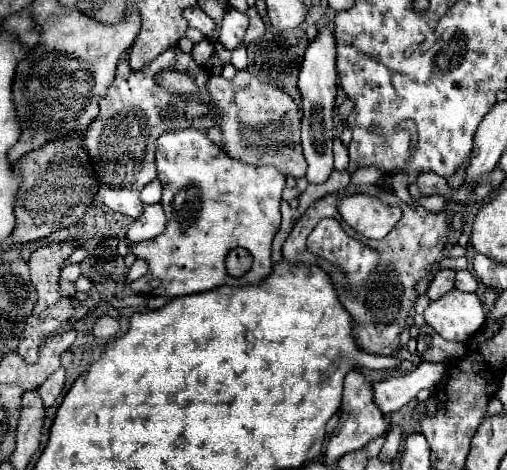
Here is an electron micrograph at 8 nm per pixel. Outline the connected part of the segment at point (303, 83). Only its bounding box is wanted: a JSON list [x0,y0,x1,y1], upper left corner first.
[298,27,336,183]

